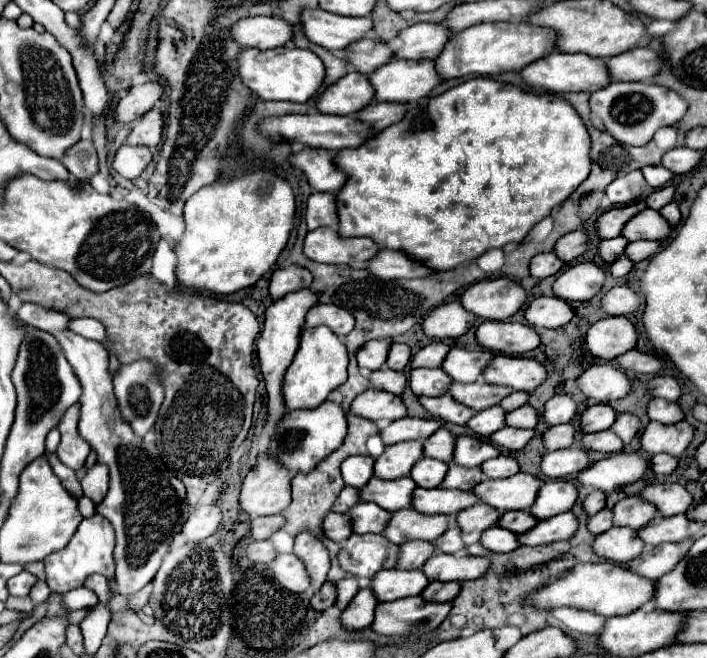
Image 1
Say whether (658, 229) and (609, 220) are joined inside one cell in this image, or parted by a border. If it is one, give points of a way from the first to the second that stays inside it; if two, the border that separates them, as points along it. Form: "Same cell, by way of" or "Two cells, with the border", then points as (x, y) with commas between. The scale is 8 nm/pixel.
Two cells, with the border (621, 236), (624, 225), (632, 217), (635, 217), (636, 213), (640, 213), (640, 211), (647, 208)

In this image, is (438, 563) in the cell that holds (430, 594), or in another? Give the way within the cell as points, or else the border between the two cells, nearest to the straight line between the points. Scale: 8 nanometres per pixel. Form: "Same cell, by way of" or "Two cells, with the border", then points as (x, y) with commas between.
Two cells, with the border (429, 582), (457, 581), (458, 583), (460, 583)

